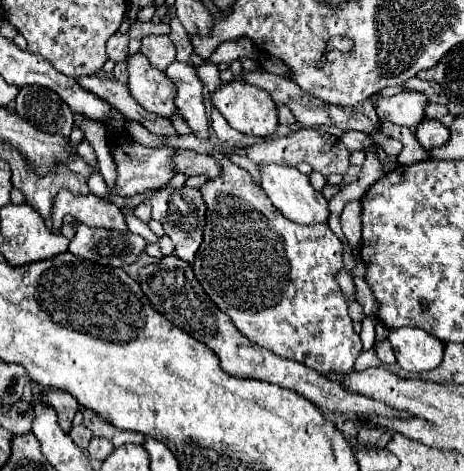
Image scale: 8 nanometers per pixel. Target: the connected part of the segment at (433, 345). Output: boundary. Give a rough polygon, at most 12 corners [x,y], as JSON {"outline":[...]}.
{"outline":[[417,327],[389,331],[397,363],[409,373],[435,369],[443,343]]}

